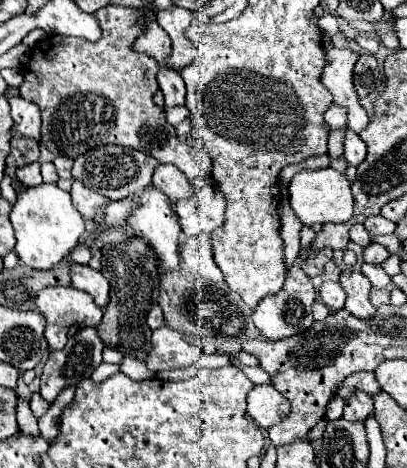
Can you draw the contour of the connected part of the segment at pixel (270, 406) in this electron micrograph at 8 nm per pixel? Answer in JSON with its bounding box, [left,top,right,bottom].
[247,385,289,429]

